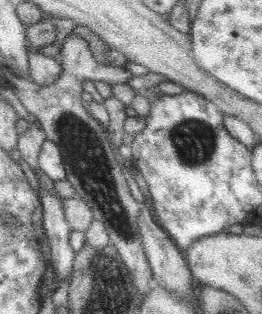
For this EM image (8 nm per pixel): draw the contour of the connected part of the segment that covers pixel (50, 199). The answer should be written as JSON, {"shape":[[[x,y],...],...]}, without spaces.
{"shape":[[[40,186],[40,197],[43,205],[43,225],[50,240],[51,264],[56,269],[58,279],[63,282],[71,277],[75,251],[69,242],[70,228],[66,220],[62,198],[56,193],[49,193]]]}

